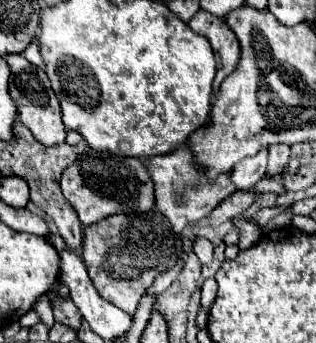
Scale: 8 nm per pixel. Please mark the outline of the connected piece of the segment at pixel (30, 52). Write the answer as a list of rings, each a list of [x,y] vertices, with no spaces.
[[[31,43],[25,51],[23,51],[25,59],[37,67],[43,67],[43,59],[41,59],[41,53],[39,53],[39,45],[37,43]]]

